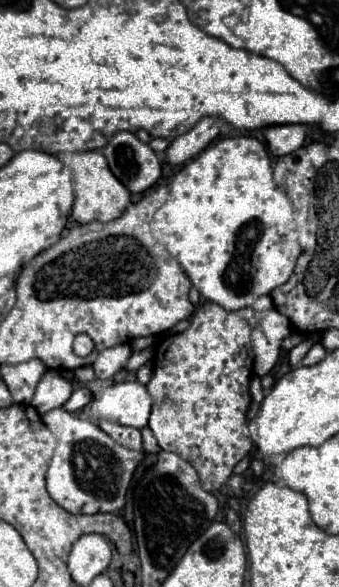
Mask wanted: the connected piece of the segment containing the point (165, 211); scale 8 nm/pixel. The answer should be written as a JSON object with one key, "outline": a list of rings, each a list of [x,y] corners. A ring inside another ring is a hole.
{"outline":[[[249,134],[212,142],[202,154],[190,160],[170,182],[170,198],[154,214],[152,234],[190,276],[192,286],[206,300],[220,304],[226,310],[240,310],[276,286],[284,284],[296,266],[302,248],[294,222],[294,208],[284,190],[278,190],[273,180],[273,162],[265,145]]]}

